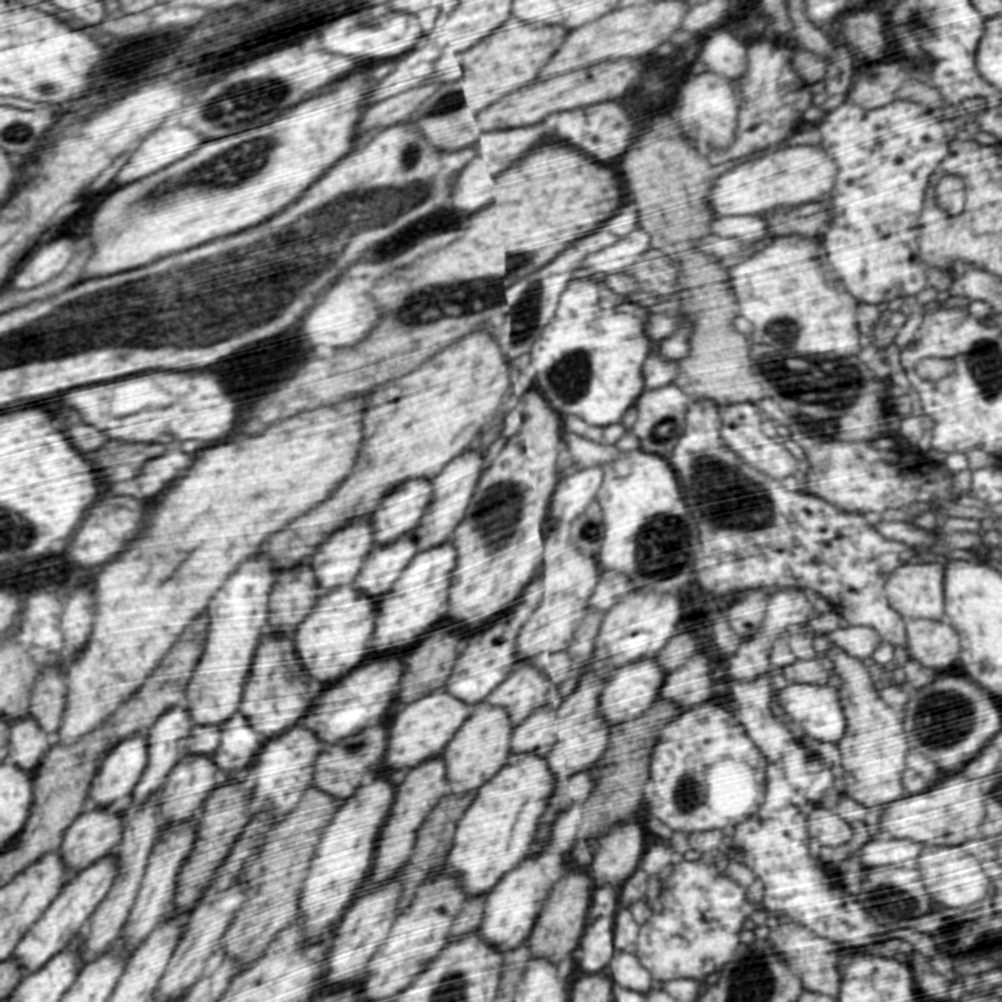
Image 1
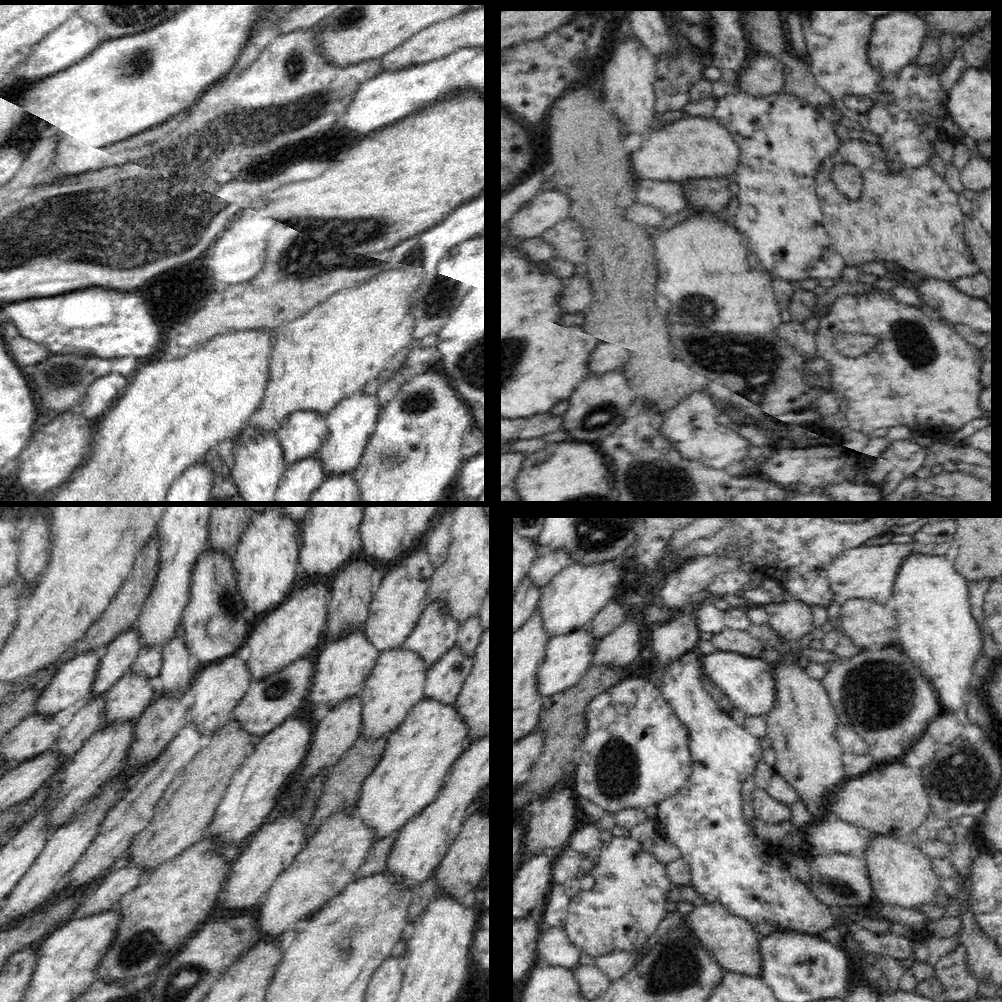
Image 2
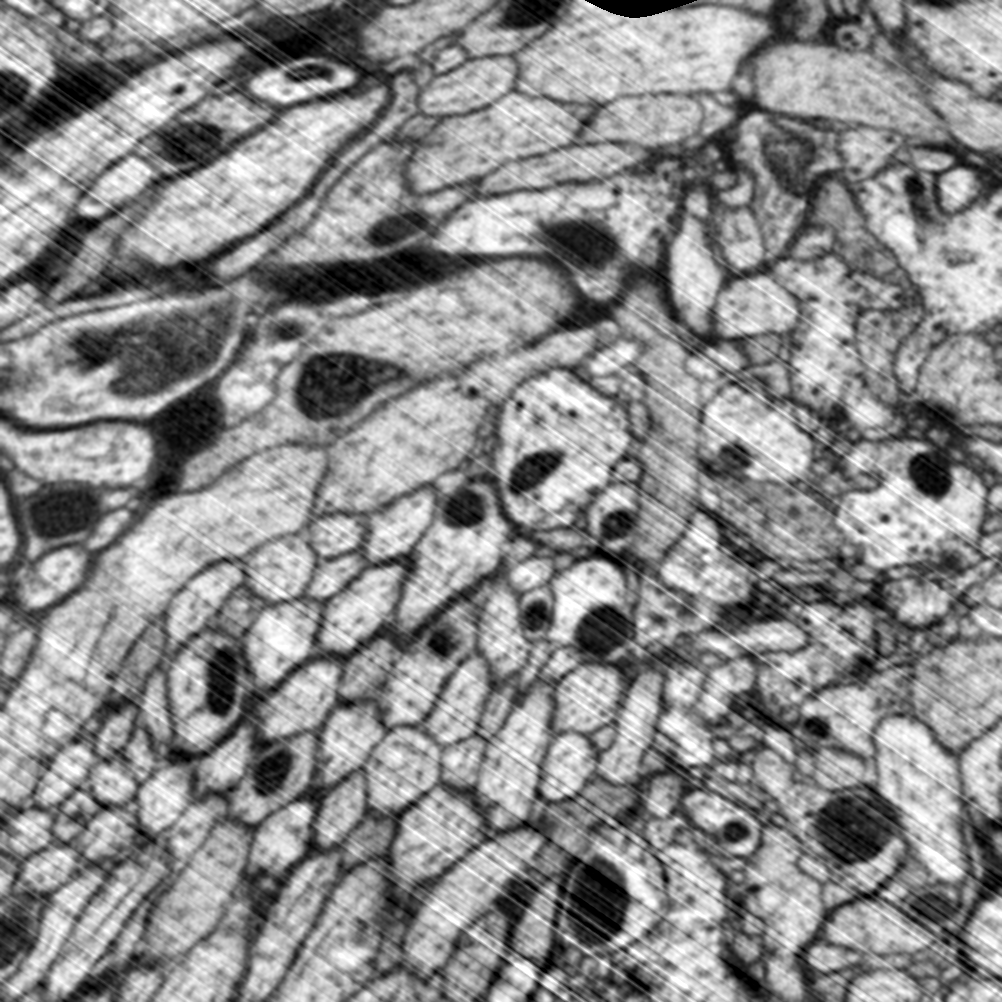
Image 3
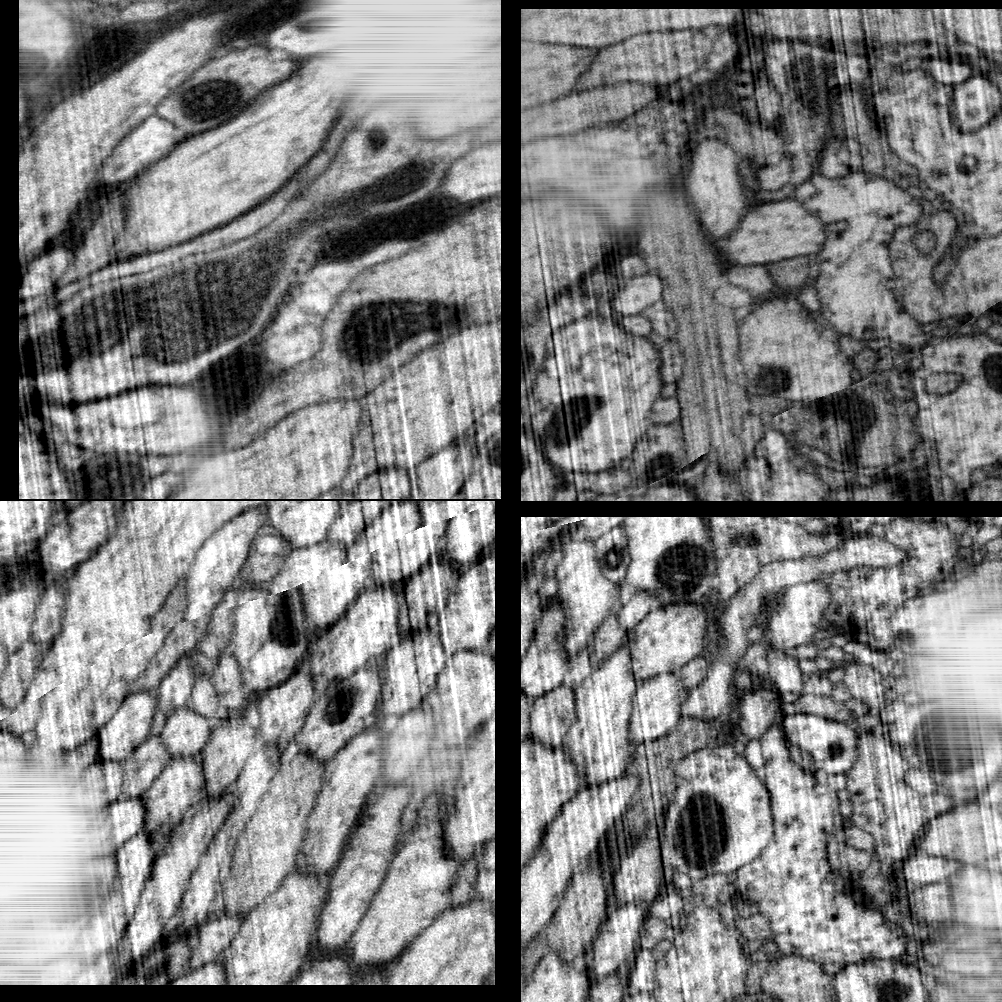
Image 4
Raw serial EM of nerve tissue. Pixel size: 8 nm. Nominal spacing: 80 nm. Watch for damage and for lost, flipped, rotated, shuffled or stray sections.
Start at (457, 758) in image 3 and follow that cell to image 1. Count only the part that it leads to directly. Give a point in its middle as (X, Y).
(536, 736)

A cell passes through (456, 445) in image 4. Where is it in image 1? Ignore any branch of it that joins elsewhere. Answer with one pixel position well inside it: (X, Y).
(454, 487)

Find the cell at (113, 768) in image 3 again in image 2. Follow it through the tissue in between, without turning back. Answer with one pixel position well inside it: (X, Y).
(127, 699)

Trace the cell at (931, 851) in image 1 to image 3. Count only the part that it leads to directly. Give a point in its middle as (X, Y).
(884, 999)

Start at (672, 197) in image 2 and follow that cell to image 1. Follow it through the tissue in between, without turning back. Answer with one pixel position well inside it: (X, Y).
(748, 228)

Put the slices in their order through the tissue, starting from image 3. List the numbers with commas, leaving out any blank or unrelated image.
3, 4, 2, 1

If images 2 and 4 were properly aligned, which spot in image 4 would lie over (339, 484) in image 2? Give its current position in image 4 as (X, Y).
(394, 520)

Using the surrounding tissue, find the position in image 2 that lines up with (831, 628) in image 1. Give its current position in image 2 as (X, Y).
(765, 600)

